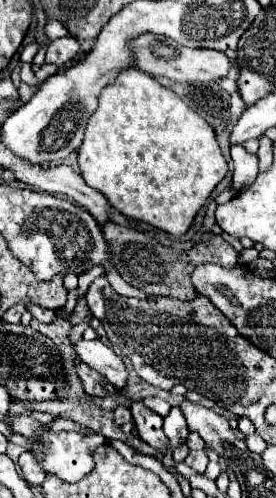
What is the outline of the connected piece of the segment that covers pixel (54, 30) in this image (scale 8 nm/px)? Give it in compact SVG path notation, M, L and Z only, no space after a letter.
M55 19L47 21L47 25L45 25L45 33L47 33L47 37L49 37L49 39L57 39L57 37L69 35L69 31L67 31L59 21L55 21Z

